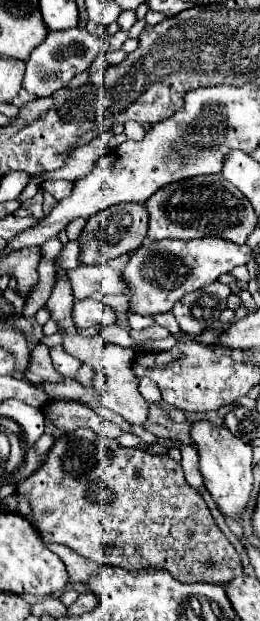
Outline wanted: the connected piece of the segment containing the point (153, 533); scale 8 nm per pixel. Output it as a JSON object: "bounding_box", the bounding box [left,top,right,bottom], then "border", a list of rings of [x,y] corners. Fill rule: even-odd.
{"bounding_box":[17,428,243,584],"border":[[[79,428],[75,432],[67,432],[63,434],[61,438],[55,440],[53,448],[49,450],[49,456],[45,458],[43,466],[31,474],[27,480],[19,482],[17,484],[17,492],[21,496],[25,496],[31,504],[31,514],[27,516],[31,524],[37,526],[39,534],[43,536],[43,540],[47,544],[63,544],[71,550],[75,550],[79,556],[87,558],[87,560],[93,560],[101,566],[117,566],[117,568],[123,568],[131,574],[141,574],[143,570],[167,570],[175,580],[179,582],[213,582],[213,584],[225,584],[225,582],[231,582],[231,578],[243,574],[243,568],[239,570],[241,566],[241,558],[239,558],[239,552],[233,548],[233,544],[227,540],[227,536],[219,530],[219,526],[215,524],[213,516],[209,514],[209,508],[205,504],[205,500],[199,496],[197,490],[193,490],[185,478],[183,478],[183,470],[181,470],[181,464],[173,462],[169,456],[155,456],[155,454],[149,454],[145,450],[139,450],[139,448],[123,448],[117,440],[111,440],[111,438],[103,438],[99,434],[95,434],[93,430],[87,430],[87,428]]]}

